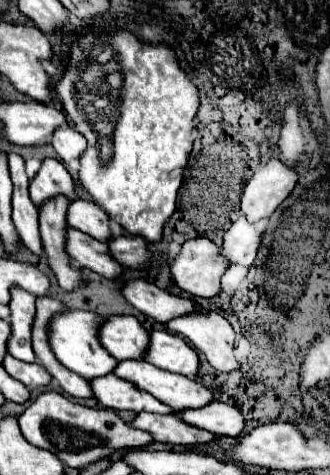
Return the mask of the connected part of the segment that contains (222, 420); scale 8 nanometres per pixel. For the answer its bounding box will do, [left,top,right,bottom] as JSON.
[176,401,246,437]

